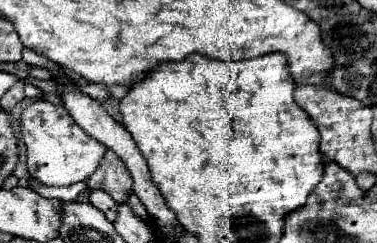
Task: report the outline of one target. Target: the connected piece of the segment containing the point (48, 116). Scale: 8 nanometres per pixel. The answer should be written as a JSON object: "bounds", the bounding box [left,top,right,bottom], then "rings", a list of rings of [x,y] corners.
{"bounds":[20,99,106,185],"rings":[[[38,99],[20,115],[20,137],[26,145],[26,163],[34,179],[44,185],[72,185],[86,181],[104,159],[106,147],[74,123],[62,105]]]}

